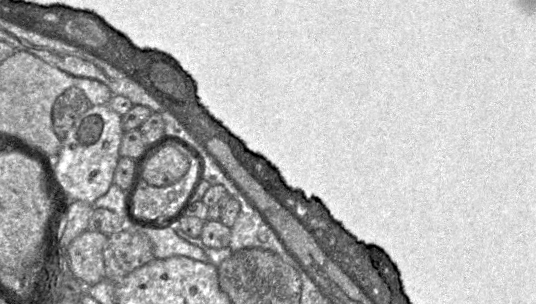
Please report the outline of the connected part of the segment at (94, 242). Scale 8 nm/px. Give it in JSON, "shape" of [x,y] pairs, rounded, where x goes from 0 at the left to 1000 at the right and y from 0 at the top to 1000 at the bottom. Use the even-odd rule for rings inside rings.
{"shape":[[[159,757],[123,822],[127,882],[157,934],[172,941],[196,918],[194,816],[201,773]]]}

